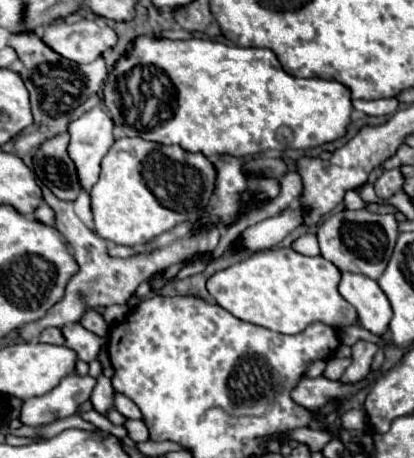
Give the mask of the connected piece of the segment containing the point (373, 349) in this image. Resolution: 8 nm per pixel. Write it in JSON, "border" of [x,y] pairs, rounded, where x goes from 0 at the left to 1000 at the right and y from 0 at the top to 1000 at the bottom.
{"border":[[[862,745],[848,758],[848,797],[833,806],[833,814],[824,819],[819,836],[833,841],[853,841],[877,832],[891,819],[891,801],[901,788],[901,775],[911,771],[911,753],[906,749],[886,749],[886,745]]]}

